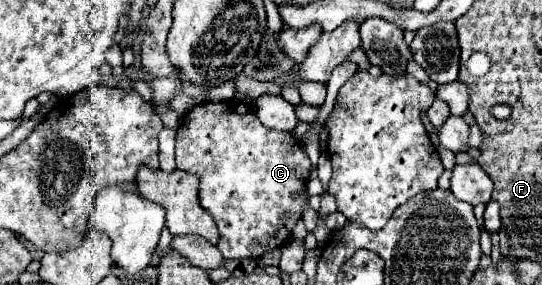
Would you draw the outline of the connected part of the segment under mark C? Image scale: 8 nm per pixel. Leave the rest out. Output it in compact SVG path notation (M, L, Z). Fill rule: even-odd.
M231 99L193 107L177 131L175 159L183 171L201 177L199 203L217 223L223 257L261 257L291 237L303 211L295 195L305 191L311 163L293 133L265 127L249 103Z

